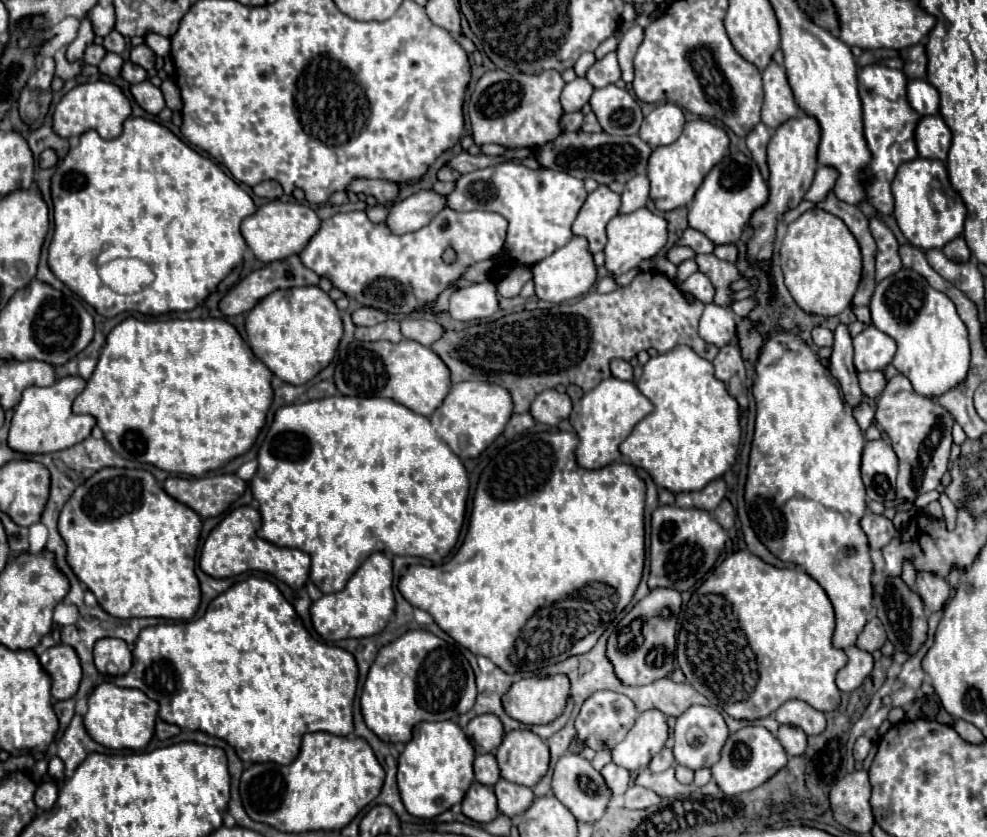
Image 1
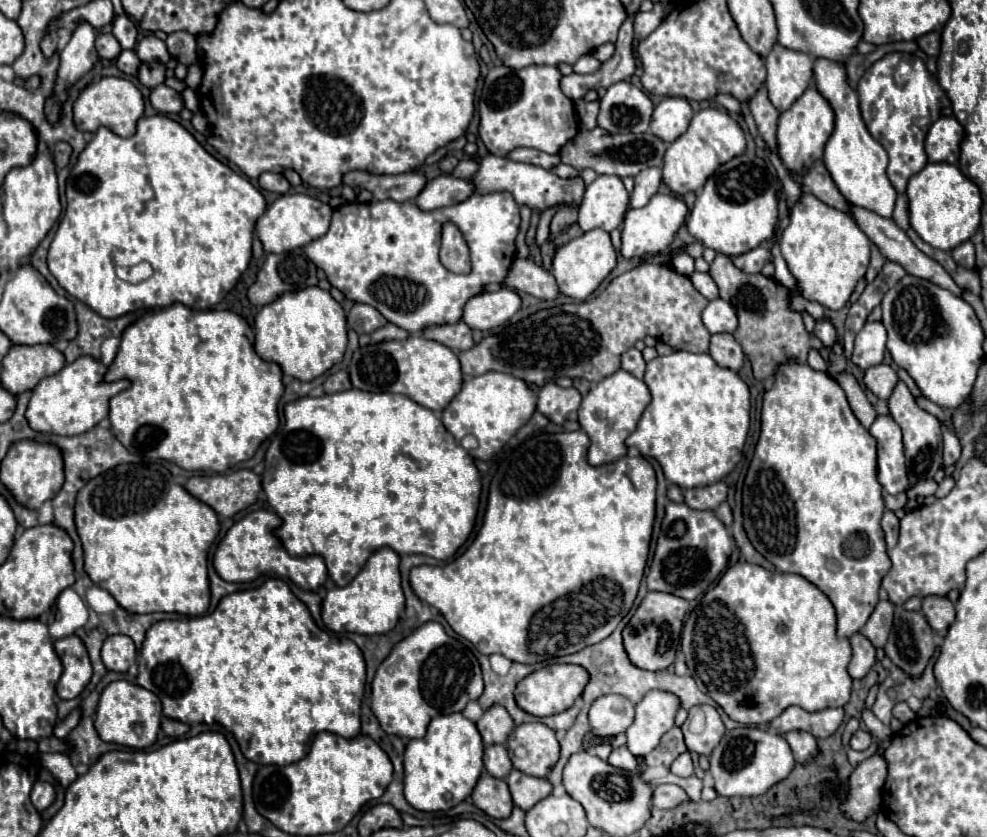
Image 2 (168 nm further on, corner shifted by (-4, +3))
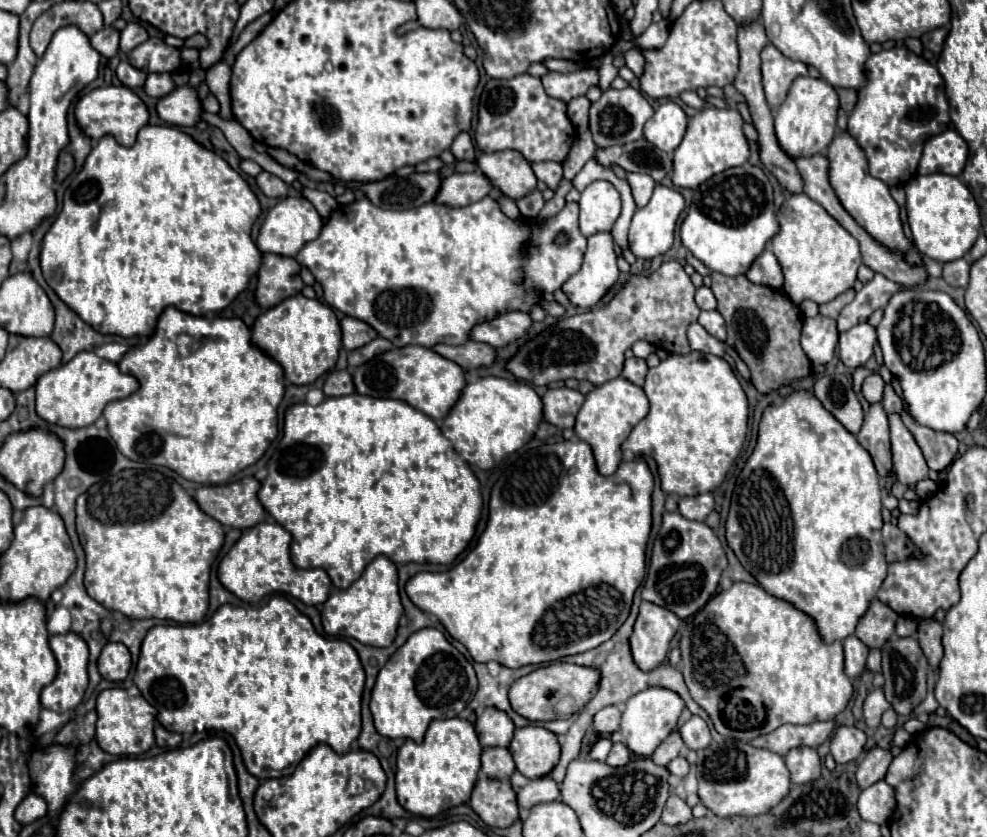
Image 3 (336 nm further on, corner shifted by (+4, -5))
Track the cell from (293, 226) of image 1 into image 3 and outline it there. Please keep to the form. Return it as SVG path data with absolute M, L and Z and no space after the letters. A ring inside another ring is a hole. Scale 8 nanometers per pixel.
M287 197L281 199L275 207L267 211L267 217L259 229L257 235L257 249L261 253L275 253L275 255L289 255L295 257L305 243L319 237L319 231L323 227L323 219L317 213L317 209L303 197Z

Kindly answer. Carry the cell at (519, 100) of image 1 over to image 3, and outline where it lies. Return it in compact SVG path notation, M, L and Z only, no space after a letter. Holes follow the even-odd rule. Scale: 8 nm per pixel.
M521 73L513 79L489 79L479 99L479 123L475 129L475 143L483 153L503 149L519 151L529 163L557 161L563 163L577 131L567 119L567 105L549 97L543 91L541 79Z

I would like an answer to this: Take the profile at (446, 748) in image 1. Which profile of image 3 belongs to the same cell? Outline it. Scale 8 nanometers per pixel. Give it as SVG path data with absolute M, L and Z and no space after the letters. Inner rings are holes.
M459 717L433 721L423 743L407 739L396 759L395 788L399 805L413 815L433 817L469 801L479 773L481 745L469 721Z

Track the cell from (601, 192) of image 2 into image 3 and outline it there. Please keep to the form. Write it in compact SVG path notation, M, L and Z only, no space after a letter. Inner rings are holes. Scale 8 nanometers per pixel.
M593 181L579 199L579 229L585 237L611 231L619 213L619 191L609 181Z

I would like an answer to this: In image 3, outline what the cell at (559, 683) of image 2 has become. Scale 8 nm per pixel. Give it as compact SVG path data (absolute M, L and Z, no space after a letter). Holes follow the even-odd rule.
M553 663L549 667L535 669L533 673L517 679L509 689L509 699L513 711L529 721L569 719L573 713L581 711L583 705L595 695L597 685L599 673L595 669L571 663Z

